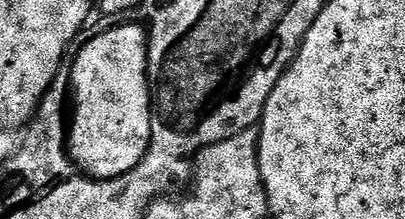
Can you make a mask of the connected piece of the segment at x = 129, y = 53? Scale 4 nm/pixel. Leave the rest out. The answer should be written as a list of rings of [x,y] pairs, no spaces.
[[[118,25],[94,36],[79,51],[70,73],[74,115],[66,149],[81,172],[96,181],[116,179],[136,168],[152,140],[148,34],[138,25]]]

